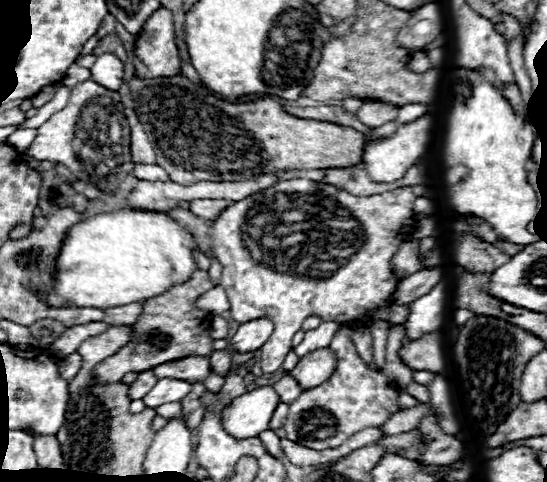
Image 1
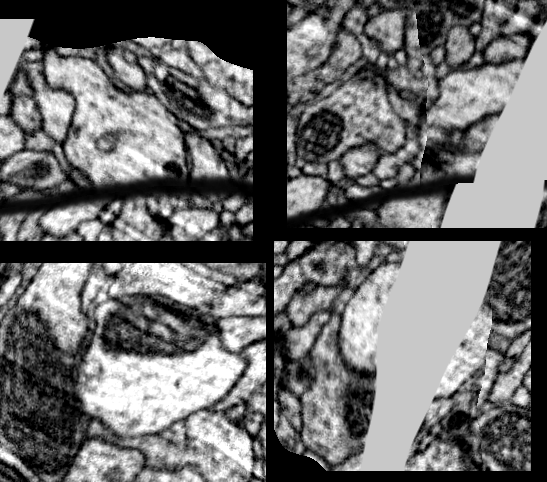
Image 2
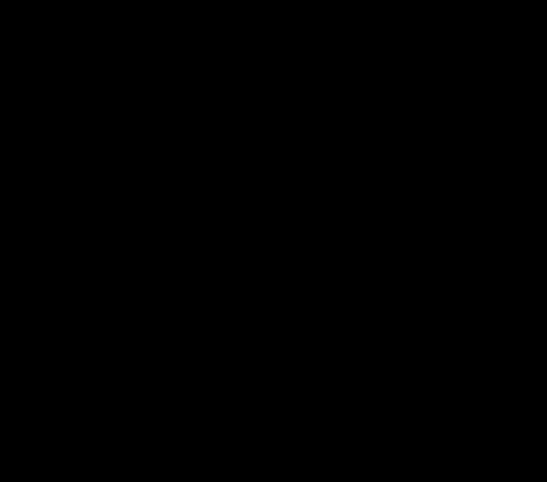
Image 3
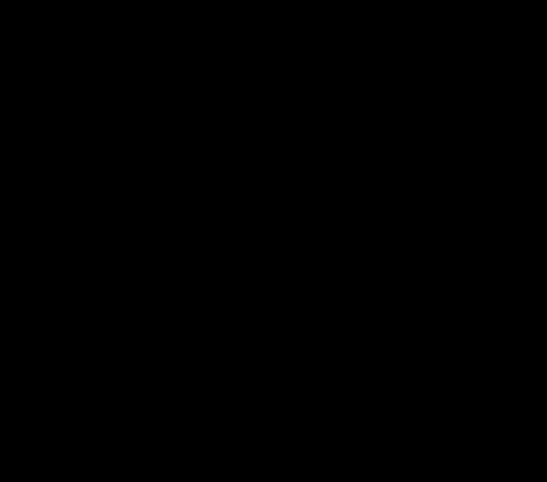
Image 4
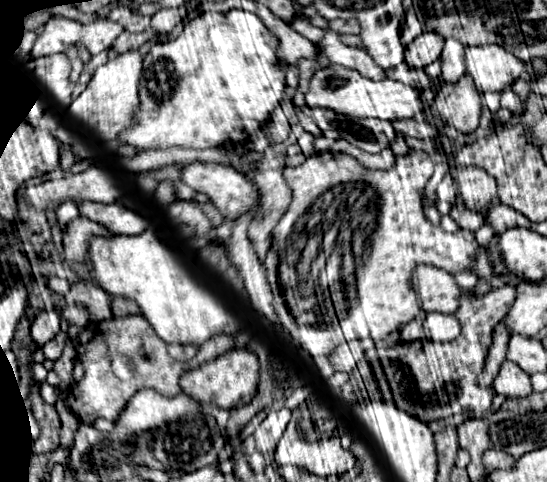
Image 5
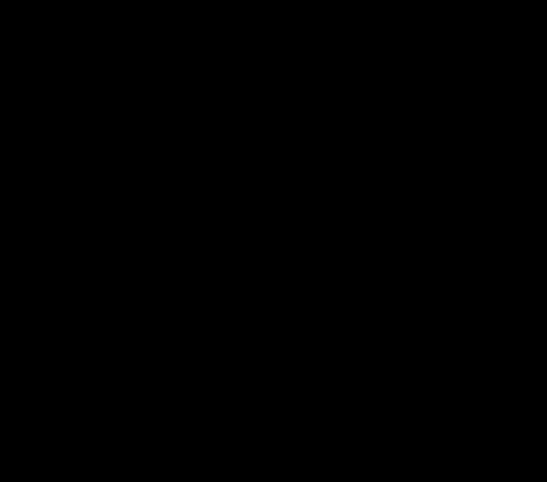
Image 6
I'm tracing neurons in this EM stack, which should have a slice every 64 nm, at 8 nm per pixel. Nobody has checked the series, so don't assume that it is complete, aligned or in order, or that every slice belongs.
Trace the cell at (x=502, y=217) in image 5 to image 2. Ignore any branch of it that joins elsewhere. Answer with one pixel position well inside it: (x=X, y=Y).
(x=335, y=172)

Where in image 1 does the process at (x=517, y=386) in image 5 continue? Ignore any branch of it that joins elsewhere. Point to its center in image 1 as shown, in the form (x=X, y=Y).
(x=146, y=381)

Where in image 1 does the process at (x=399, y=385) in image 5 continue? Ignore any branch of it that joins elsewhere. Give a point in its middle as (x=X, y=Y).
(x=175, y=332)

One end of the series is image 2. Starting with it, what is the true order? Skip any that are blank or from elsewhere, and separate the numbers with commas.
2, 1, 5

